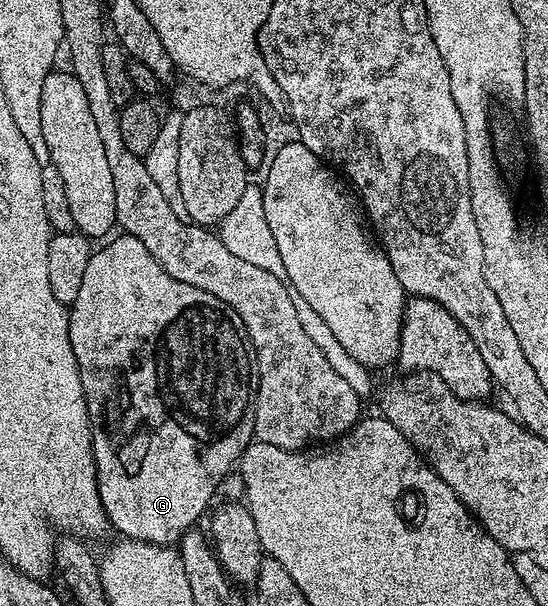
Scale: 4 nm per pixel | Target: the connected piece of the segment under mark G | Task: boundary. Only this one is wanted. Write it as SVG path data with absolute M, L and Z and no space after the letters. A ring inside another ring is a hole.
M128 235L120 236L106 240L102 249L94 248L90 252L87 272L83 274L83 287L75 298L75 303L68 306L71 351L75 351L75 363L79 367L79 379L83 383L83 395L87 399L99 499L103 503L103 511L110 526L114 530L118 529L121 532L118 534L130 541L172 546L180 542L181 536L188 529L198 524L197 520L201 516L206 516L207 510L214 504L213 496L216 495L221 480L232 469L234 472L235 466L241 460L241 452L254 440L255 407L259 391L257 348L253 346L253 340L241 316L231 307L227 307L223 299L215 299L215 295L207 295L207 291L199 291L199 287L191 287L191 283L183 283L179 278L167 275L155 255L151 255L151 251L147 251L147 247L139 243L139 239Z

